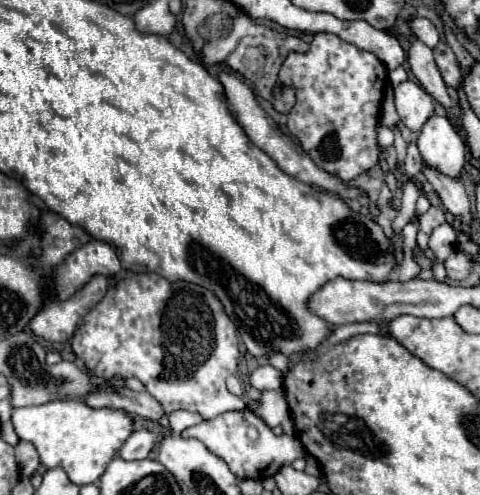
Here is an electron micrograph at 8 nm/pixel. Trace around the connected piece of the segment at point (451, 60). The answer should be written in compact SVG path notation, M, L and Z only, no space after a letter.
M438 42L432 52L434 52L434 62L436 62L436 66L438 66L438 70L440 70L442 78L444 78L444 82L446 82L446 86L458 88L458 82L460 82L460 66L458 66L456 56L450 50L450 46L444 44L444 42Z

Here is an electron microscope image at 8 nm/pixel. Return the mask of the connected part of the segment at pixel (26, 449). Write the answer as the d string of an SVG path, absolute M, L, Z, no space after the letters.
M23 440L19 441L18 446L16 446L16 460L18 460L22 476L28 476L28 478L37 471L40 465L34 446Z

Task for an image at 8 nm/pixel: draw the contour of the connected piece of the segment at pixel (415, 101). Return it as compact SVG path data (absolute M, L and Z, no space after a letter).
M402 82L394 88L396 110L406 128L412 132L420 132L426 120L434 114L434 100L428 92L424 92L416 82Z

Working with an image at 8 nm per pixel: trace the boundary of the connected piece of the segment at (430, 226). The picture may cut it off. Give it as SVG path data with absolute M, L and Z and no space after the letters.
M430 208L424 216L420 216L420 228L422 232L430 234L436 226L440 226L444 222L444 210L442 208Z

